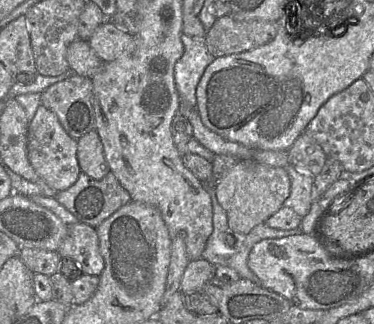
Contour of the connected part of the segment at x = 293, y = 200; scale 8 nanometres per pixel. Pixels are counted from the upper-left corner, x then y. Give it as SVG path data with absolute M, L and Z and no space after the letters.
M289 164L284 168L290 178L290 194L283 206L293 209L300 217L308 214L312 203L312 185L314 176L298 170Z

